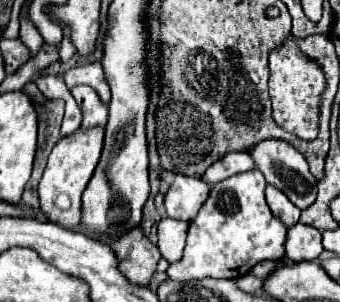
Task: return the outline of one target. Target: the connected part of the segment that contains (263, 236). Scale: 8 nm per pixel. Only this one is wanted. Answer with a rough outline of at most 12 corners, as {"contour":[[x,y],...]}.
{"contour":[[259,170],[211,186],[171,280],[285,256]]}

